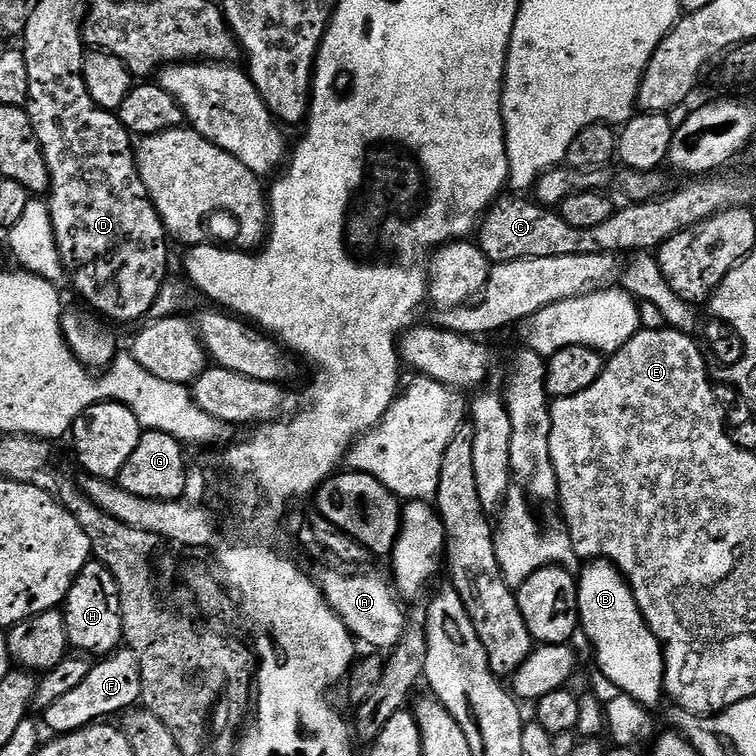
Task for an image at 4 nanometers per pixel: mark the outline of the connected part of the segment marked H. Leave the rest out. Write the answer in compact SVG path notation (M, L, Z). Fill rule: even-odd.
M95 558L78 574L70 586L62 605L68 643L77 653L92 658L104 658L121 647L124 639L122 614L120 613L120 587L114 582L114 574Z

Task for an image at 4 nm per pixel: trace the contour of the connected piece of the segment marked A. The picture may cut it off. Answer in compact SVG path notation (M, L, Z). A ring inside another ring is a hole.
M336 566L331 567L318 576L320 591L323 592L329 606L337 612L342 622L352 631L353 637L361 645L369 644L372 647L369 649L372 650L395 649L404 637L406 619L404 620L404 612L400 609L401 601L390 587L389 581L379 580L376 576L347 576L344 573L347 571Z

